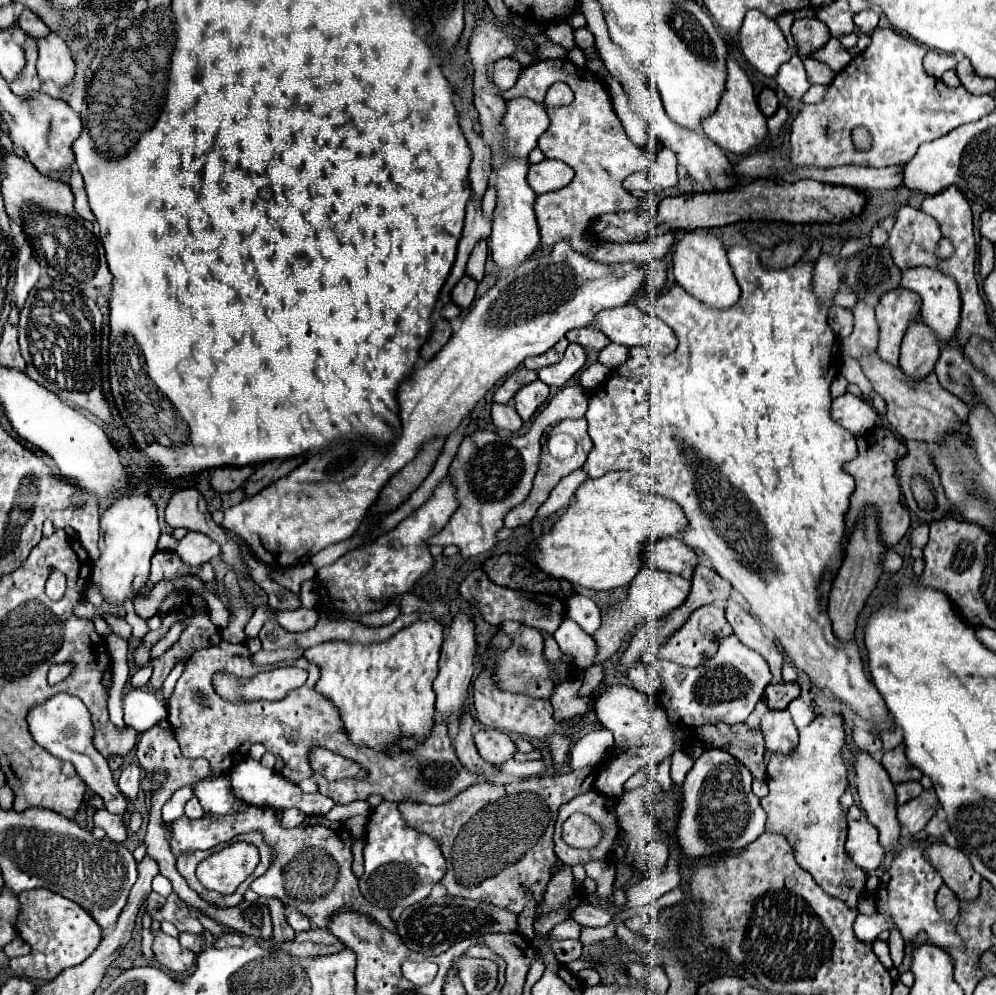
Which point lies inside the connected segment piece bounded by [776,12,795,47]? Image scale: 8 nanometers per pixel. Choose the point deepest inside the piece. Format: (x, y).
(785, 20)

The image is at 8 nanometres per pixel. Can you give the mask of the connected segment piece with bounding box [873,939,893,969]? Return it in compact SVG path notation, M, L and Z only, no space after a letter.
M875 941L873 943L873 951L875 951L875 955L879 957L879 961L887 967L887 969L891 969L893 967L893 961L891 961L891 957L889 957L889 945L887 945L887 941Z

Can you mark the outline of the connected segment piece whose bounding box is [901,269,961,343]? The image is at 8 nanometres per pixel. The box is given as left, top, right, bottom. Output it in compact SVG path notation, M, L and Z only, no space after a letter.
M905 269L902 273L901 286L921 295L921 318L939 335L943 343L947 343L957 331L961 311L961 299L955 281L937 269Z

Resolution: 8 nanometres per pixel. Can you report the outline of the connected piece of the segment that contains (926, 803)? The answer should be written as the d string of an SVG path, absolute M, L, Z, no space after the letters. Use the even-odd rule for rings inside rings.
M925 791L921 797L915 797L903 805L897 805L897 819L911 835L923 831L927 821L935 815L937 797L931 791Z

